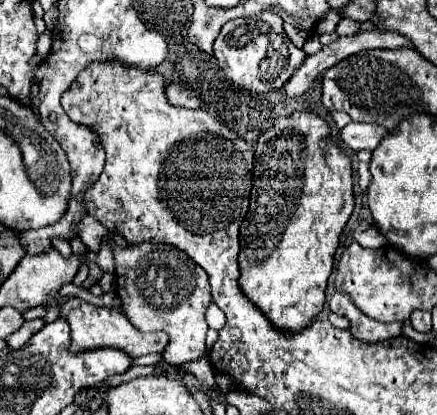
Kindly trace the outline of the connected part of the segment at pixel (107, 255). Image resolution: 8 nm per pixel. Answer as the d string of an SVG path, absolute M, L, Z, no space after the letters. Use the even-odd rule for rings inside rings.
M91 215L83 217L79 225L79 237L91 251L99 251L97 265L107 273L117 273L117 295L123 303L123 313L131 321L131 325L139 331L145 329L161 329L169 335L167 349L163 351L163 361L171 367L181 367L189 361L197 361L205 357L205 311L211 303L209 277L205 269L201 269L191 257L171 245L153 245L143 243L135 247L113 247L113 235L103 241L109 231ZM115 251L115 259L113 259ZM115 261L115 263L113 263ZM115 267L115 269L113 269Z

